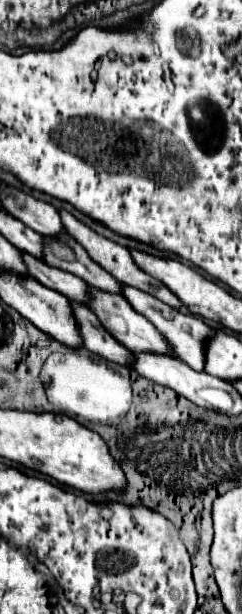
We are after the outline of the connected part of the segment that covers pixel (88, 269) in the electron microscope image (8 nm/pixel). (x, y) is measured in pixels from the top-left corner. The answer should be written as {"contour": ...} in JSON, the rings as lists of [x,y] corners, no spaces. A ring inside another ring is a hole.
{"contour":[[[69,233],[59,239],[45,237],[45,261],[51,267],[81,277],[85,283],[99,291],[123,293],[123,285],[113,275],[103,271],[103,267],[99,267]]]}

